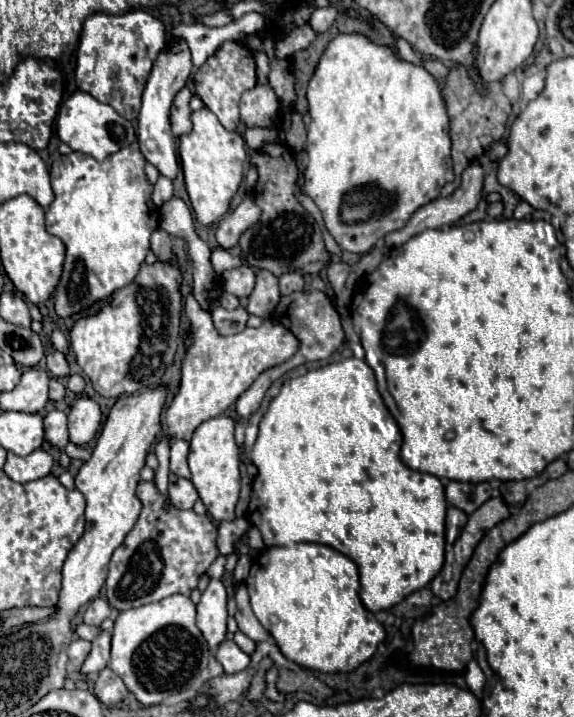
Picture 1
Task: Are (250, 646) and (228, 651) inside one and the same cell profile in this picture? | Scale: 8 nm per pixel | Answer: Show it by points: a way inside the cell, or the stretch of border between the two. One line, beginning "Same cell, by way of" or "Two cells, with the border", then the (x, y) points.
Two cells, with the border (231, 638), (236, 642), (236, 645), (238, 645), (238, 647), (240, 647), (240, 649), (244, 651), (244, 653), (247, 653), (251, 656)

